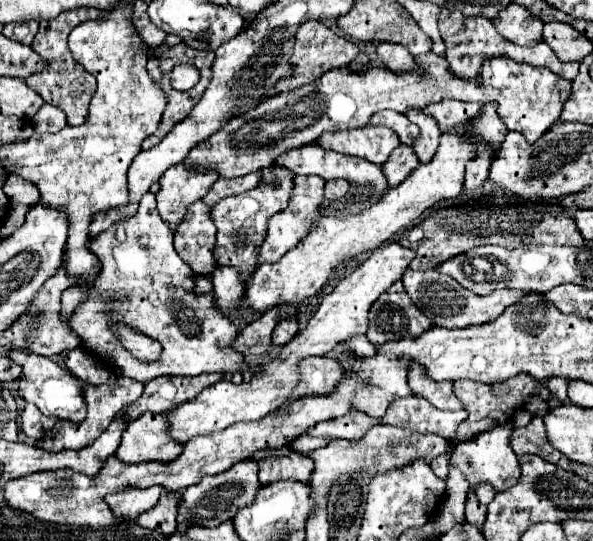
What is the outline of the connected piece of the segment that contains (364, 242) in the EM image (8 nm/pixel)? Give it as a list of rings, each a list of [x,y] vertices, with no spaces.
[[[486,104],[482,114],[472,122],[472,134],[468,140],[462,140],[458,134],[444,134],[440,138],[438,152],[430,164],[420,164],[406,182],[400,186],[392,188],[380,202],[370,206],[368,210],[362,210],[360,214],[346,216],[346,218],[332,218],[332,216],[322,216],[312,230],[308,232],[306,238],[302,238],[292,250],[288,250],[278,262],[274,264],[262,264],[246,290],[246,300],[252,310],[266,312],[280,302],[292,302],[300,304],[304,298],[314,296],[324,282],[328,280],[330,272],[344,260],[354,258],[366,250],[378,248],[382,242],[390,240],[396,232],[408,228],[426,208],[434,206],[440,200],[456,198],[462,188],[464,188],[464,168],[466,162],[476,156],[476,146],[474,142],[482,140],[490,144],[494,150],[500,148],[504,136],[506,136],[506,126],[502,124],[500,116],[496,114],[494,104]]]

